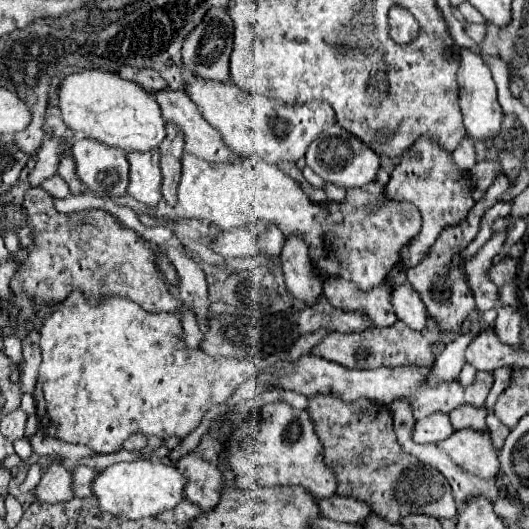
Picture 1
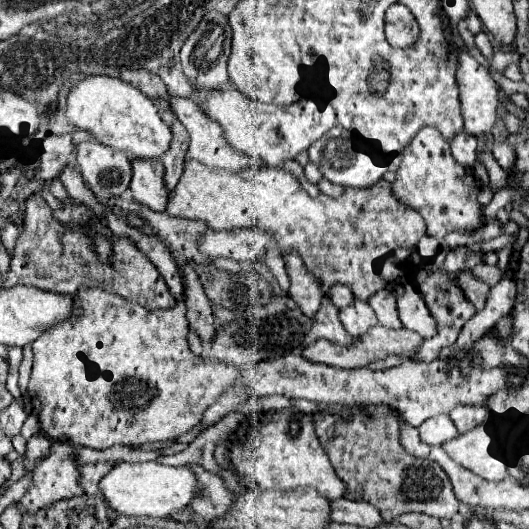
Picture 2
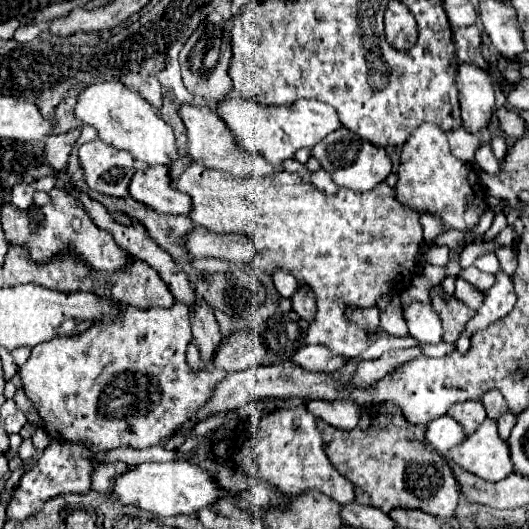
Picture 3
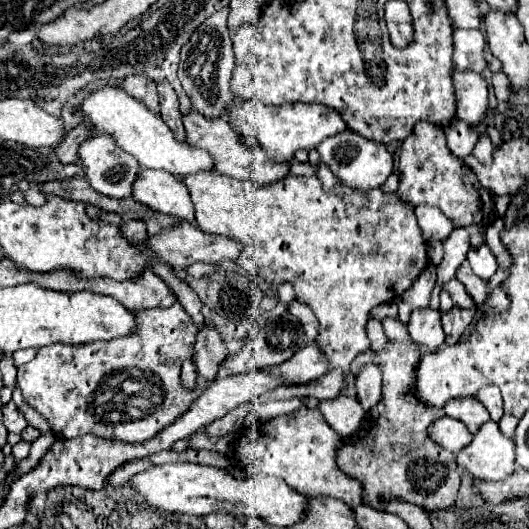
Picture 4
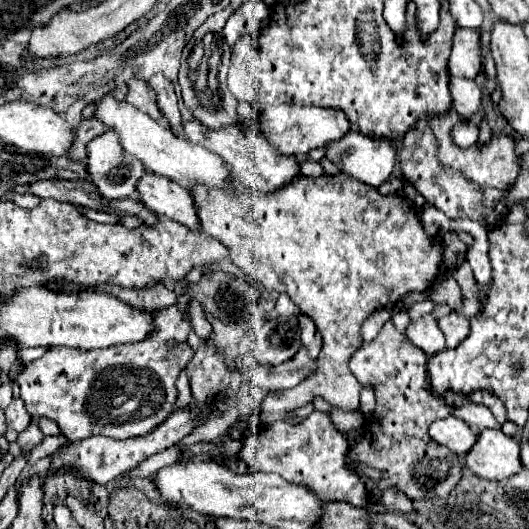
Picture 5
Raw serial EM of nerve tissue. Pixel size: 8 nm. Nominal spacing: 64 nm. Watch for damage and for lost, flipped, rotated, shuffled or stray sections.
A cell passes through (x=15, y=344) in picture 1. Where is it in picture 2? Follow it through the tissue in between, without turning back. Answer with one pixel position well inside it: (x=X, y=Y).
(x=16, y=355)

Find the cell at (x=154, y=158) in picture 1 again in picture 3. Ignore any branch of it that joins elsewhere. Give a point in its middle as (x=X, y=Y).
(x=152, y=187)

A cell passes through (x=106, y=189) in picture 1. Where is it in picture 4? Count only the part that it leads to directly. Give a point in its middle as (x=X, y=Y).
(x=111, y=171)

